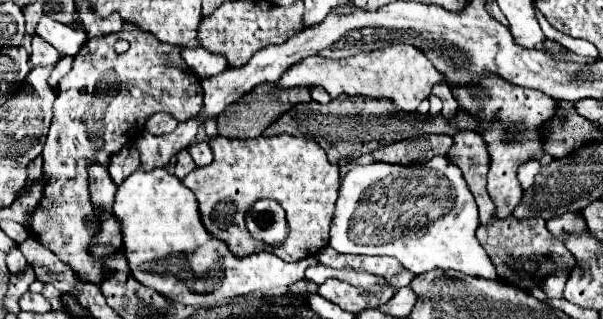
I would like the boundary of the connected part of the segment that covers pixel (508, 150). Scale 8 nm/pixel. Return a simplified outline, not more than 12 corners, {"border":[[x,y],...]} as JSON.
{"border":[[488,77],[452,93],[482,119],[496,219],[522,197],[516,163],[542,151],[556,99]]}

